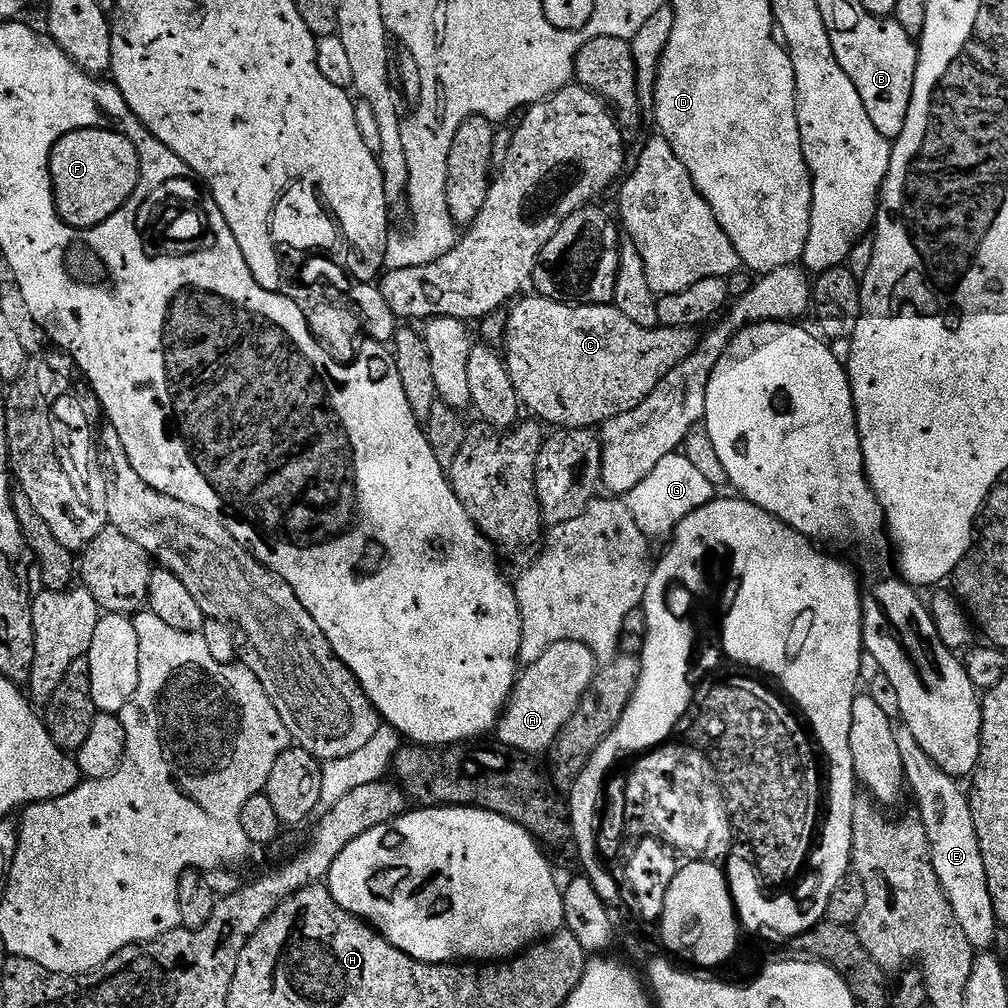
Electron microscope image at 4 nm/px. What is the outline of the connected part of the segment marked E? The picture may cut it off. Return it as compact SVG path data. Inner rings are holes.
M898 722L893 728L894 741L898 747L909 791L912 790L918 806L918 818L927 832L931 862L939 884L942 886L959 926L967 940L978 952L989 951L996 940L1000 925L994 914L993 898L990 896L989 880L974 830L973 812L969 795L958 786L959 781L937 767L929 755L915 741L910 728Z

